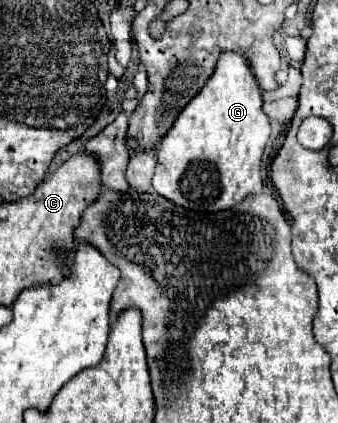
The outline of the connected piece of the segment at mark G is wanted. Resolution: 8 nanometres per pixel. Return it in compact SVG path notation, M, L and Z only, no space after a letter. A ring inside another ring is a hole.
M221 52L213 76L205 82L201 92L179 112L173 128L161 138L157 150L157 168L153 176L153 188L167 200L197 212L217 212L239 204L247 194L263 192L263 180L259 176L259 162L263 148L269 140L271 126L263 112L263 90L259 88L253 68L245 62L245 56L233 52Z

